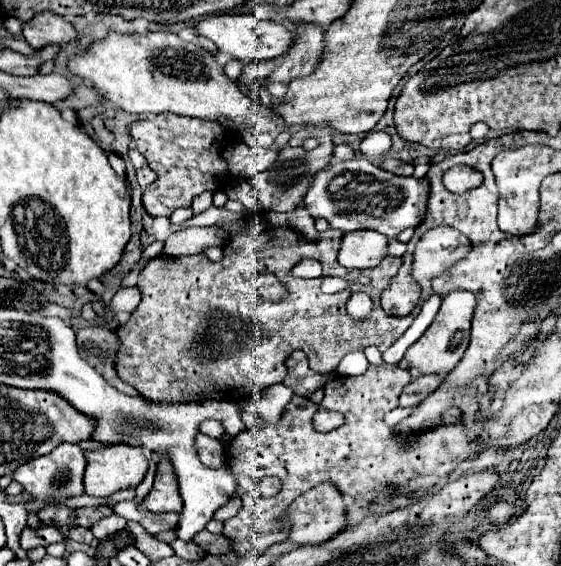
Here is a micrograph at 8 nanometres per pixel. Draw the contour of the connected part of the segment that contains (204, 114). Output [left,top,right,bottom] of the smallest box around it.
[69,32,287,132]

